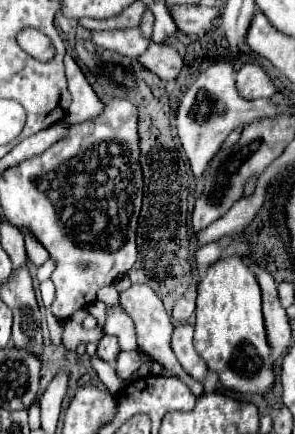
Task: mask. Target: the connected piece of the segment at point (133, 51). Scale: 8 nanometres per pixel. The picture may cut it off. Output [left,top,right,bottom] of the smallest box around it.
[92,28,150,58]

